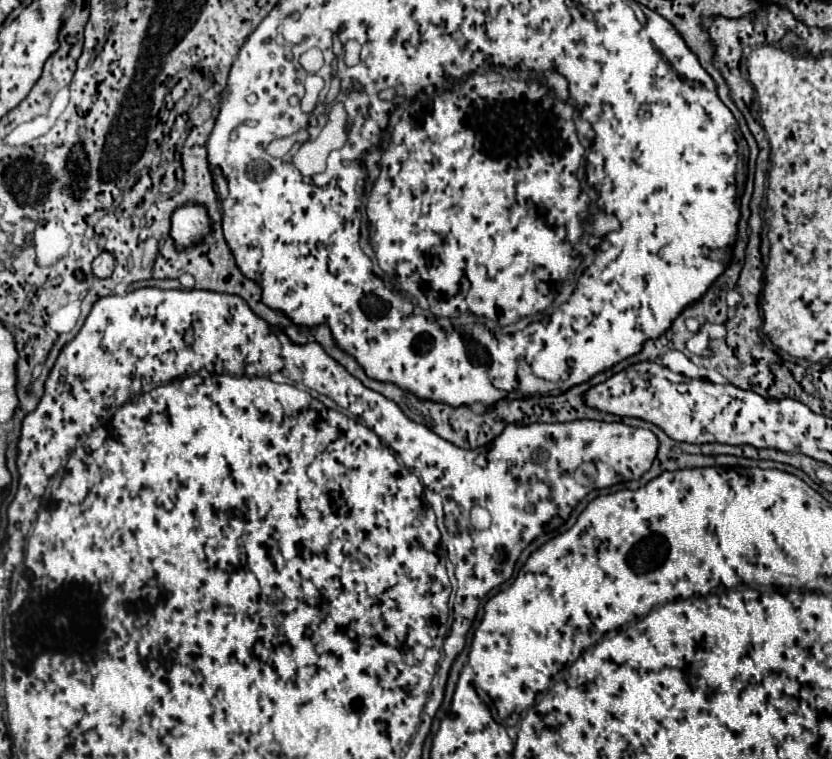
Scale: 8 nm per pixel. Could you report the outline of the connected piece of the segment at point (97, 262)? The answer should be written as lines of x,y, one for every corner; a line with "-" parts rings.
103,252
93,260
93,274
97,278
109,278
113,274
113,266
115,266
113,256
109,252

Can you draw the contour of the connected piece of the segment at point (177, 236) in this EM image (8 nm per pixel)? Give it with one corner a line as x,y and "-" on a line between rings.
183,204
171,214
171,230
169,230
177,250
185,250
197,246
211,234
211,218
205,206
199,204

